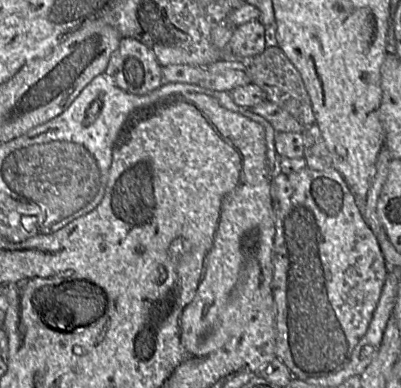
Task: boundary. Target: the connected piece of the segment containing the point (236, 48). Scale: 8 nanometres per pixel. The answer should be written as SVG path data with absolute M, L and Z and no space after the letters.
M258 20L239 25L232 34L228 52L237 59L254 58L268 47L265 32L265 26Z

